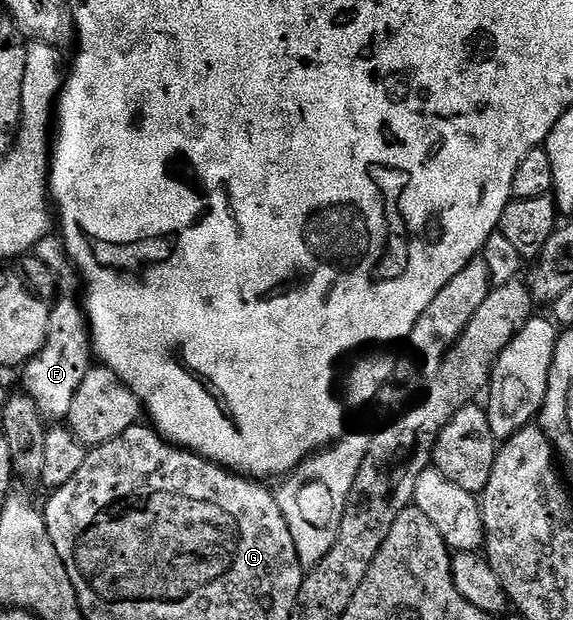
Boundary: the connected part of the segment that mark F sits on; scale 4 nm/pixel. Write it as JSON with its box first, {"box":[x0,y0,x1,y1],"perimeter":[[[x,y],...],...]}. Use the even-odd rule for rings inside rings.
{"box":[21,298,93,420],"perimeter":[[[61,298],[51,306],[49,332],[41,352],[21,370],[21,374],[23,374],[22,389],[35,401],[37,408],[43,413],[44,419],[47,420],[66,419],[69,407],[73,405],[73,396],[77,396],[77,388],[81,388],[81,380],[85,380],[85,376],[93,368],[93,347],[84,307],[80,303],[78,306],[71,298]]]}

